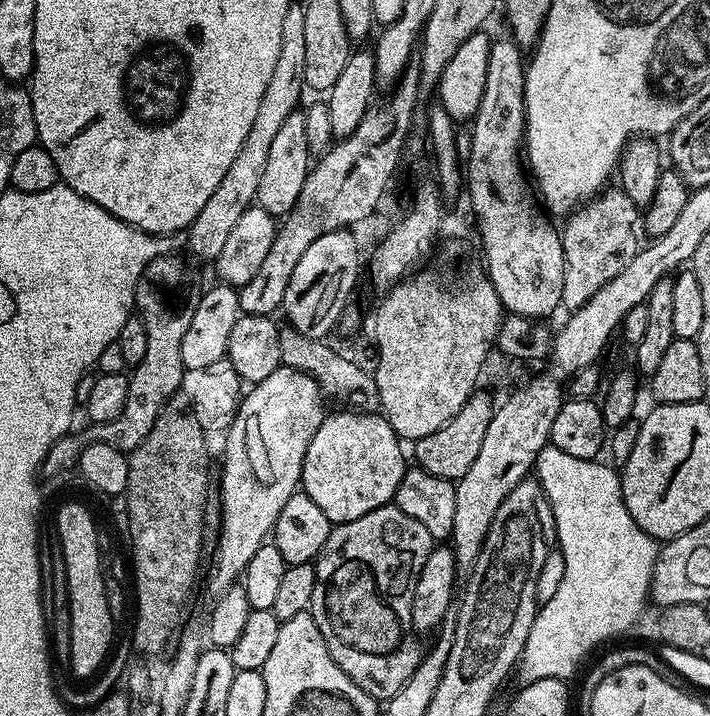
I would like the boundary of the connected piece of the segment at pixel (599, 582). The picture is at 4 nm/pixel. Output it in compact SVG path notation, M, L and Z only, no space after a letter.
M550 442L536 459L534 476L552 504L558 551L566 558L566 578L562 578L554 598L539 605L530 626L524 653L518 661L521 685L533 684L547 676L567 681L568 676L575 674L576 667L583 662L584 655L591 648L634 627L644 607L649 607L657 541L644 533L634 518L630 518L630 510L626 510L620 489L620 472L611 463L600 463L599 459L574 458L574 454L566 454L566 450L558 450L558 446Z

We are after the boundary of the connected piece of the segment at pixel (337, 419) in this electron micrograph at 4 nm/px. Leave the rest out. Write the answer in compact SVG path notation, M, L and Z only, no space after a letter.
M341 410L325 415L302 466L302 491L326 514L333 526L354 522L370 510L391 505L406 471L402 441L383 415L371 411Z

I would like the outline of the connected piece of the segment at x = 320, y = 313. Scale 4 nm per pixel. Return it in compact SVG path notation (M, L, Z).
M347 227L324 233L307 247L298 261L290 284L286 289L282 312L288 315L287 323L299 334L324 340L327 332L339 325L340 316L349 307L356 279L362 276L362 256L355 231Z

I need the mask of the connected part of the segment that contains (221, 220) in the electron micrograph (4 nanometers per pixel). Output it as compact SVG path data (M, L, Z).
M300 2L289 3L286 10L286 18L282 21L282 50L278 50L278 62L274 65L274 74L270 74L270 82L266 85L266 94L262 94L262 102L258 105L258 114L254 117L254 122L250 126L250 134L246 134L246 142L242 142L242 150L238 150L238 158L230 162L230 170L222 174L222 182L218 182L218 190L210 194L206 206L194 218L191 228L187 229L188 243L187 251L192 251L200 260L215 261L218 254L222 254L222 246L229 236L230 230L238 223L238 218L248 208L253 207L256 195L258 194L258 182L262 182L262 173L266 170L266 158L270 155L270 145L278 135L278 130L282 127L282 122L290 118L290 114L297 111L300 95L306 92L304 87L304 75L306 74L306 14L304 5Z

